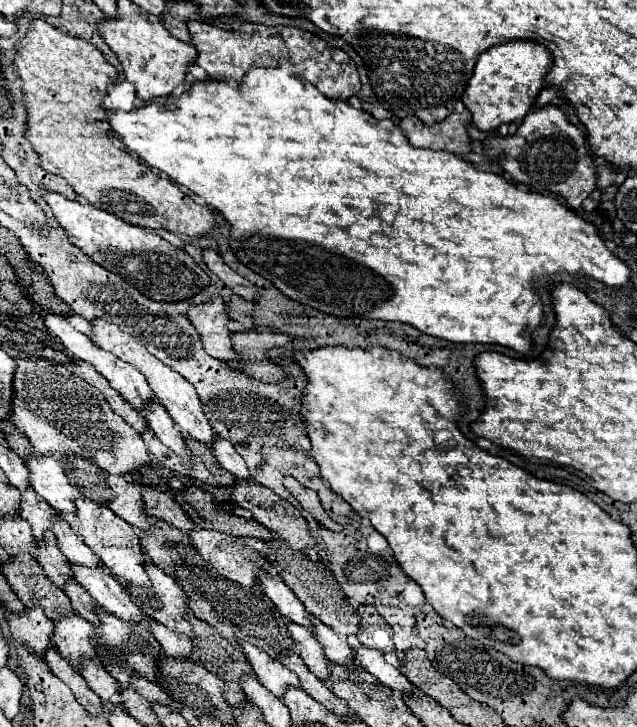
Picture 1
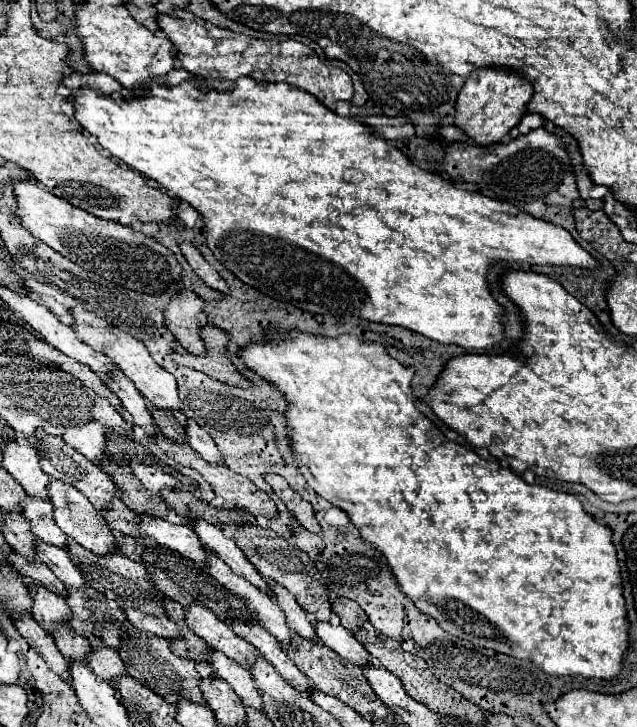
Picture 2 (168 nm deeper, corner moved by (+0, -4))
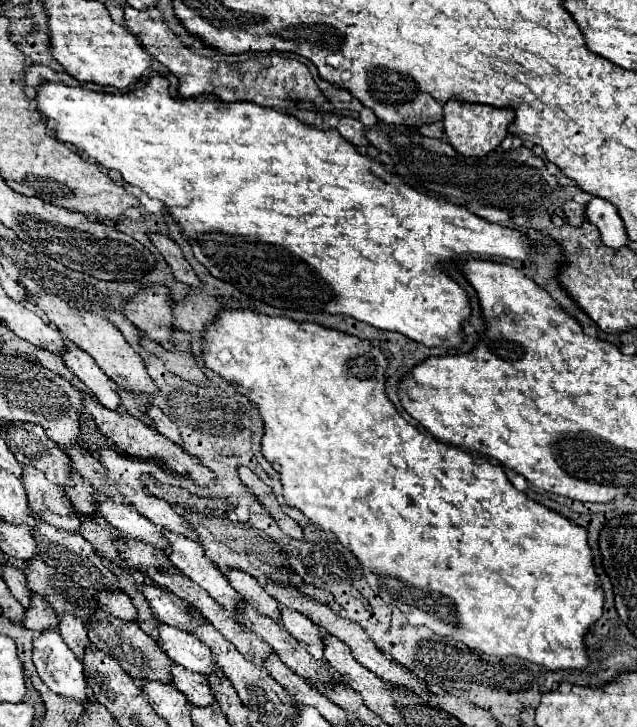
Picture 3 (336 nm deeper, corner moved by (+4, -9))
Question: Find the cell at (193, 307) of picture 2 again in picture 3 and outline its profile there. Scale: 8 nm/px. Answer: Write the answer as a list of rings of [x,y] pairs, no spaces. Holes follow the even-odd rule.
[[[153,286],[141,290],[133,300],[125,306],[125,316],[143,330],[151,340],[159,342],[163,348],[171,350],[173,346],[173,330],[171,328],[171,292],[165,286]]]

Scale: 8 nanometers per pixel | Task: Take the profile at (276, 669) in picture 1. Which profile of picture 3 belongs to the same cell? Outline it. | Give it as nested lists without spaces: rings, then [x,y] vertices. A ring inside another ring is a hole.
[[[139,586],[139,590],[145,594],[153,614],[163,624],[171,624],[183,632],[191,632],[191,610],[183,604],[183,600],[153,586]]]

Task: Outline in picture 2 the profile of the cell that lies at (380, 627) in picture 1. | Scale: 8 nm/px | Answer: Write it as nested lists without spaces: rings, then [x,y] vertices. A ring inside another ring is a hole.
[[[329,591],[329,603],[331,603],[331,609],[341,617],[341,625],[345,629],[349,629],[349,631],[351,629],[359,629],[367,621],[365,611],[351,599],[339,597],[339,595]]]

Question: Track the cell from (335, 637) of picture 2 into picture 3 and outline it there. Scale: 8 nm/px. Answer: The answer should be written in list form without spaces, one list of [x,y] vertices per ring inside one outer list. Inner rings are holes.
[[[289,608],[281,610],[281,620],[287,632],[293,634],[299,642],[303,642],[307,650],[313,654],[313,658],[323,658],[323,628],[307,620],[307,616],[291,612]]]

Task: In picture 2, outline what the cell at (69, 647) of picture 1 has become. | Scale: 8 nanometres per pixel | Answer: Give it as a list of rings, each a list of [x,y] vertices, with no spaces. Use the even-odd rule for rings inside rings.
[[[35,585],[31,613],[35,621],[43,629],[47,629],[47,633],[51,633],[51,629],[57,627],[59,623],[67,623],[67,615],[71,615],[71,611],[67,611],[65,599],[55,595],[53,591],[49,591],[43,585]]]

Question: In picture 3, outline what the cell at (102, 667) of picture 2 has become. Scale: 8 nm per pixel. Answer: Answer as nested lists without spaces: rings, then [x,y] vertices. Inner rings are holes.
[[[63,616],[59,620],[59,634],[63,636],[65,644],[75,652],[75,656],[79,660],[83,660],[85,656],[85,648],[91,648],[91,640],[87,636],[87,630],[83,626],[83,622],[75,616]]]

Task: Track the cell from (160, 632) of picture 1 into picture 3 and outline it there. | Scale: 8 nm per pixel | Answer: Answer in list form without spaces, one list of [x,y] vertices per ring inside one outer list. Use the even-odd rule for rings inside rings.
[[[99,592],[97,600],[101,604],[101,608],[105,608],[107,612],[111,612],[111,616],[119,616],[121,620],[127,622],[135,622],[137,620],[137,608],[133,606],[131,598],[123,592]]]

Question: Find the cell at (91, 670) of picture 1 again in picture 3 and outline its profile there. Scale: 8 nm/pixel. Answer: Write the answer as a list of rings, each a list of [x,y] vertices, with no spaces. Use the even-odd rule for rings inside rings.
[[[33,594],[33,600],[31,600],[31,608],[27,610],[27,618],[25,618],[25,626],[33,632],[45,632],[45,630],[57,630],[57,624],[59,624],[59,618],[55,616],[55,612],[49,608],[49,604]]]

